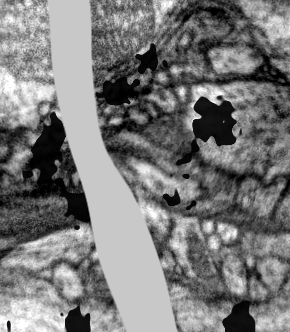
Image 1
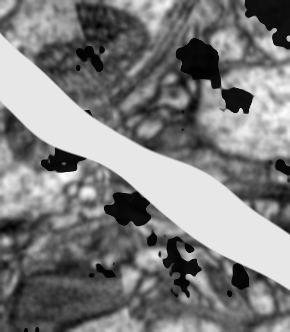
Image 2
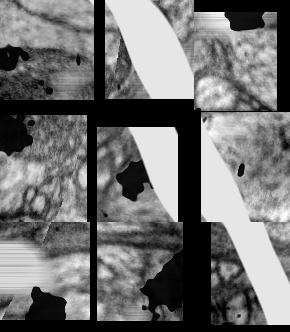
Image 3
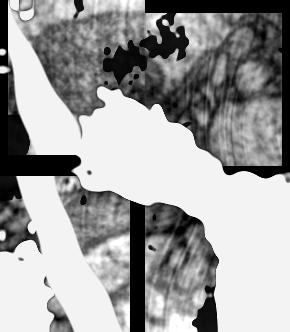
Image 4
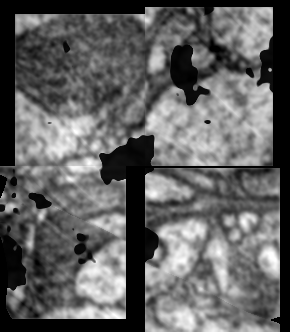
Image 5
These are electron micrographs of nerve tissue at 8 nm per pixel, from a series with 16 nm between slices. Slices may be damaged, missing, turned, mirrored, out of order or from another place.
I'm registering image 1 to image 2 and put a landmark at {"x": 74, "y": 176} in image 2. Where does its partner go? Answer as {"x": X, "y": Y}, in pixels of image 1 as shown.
{"x": 49, "y": 96}

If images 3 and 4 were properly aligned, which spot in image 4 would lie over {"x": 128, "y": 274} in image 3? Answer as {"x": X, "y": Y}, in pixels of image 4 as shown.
{"x": 198, "y": 260}

